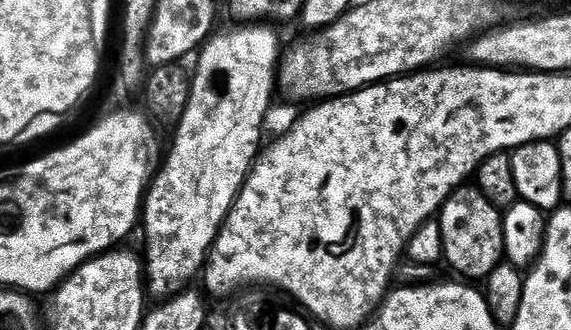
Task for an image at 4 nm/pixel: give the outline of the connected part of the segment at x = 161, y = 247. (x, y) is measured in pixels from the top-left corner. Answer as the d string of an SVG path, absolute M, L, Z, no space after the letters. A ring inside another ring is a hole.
M239 25L236 31L212 34L201 48L199 64L191 79L191 92L183 116L177 120L176 127L179 128L175 131L171 152L163 168L154 172L141 208L141 231L143 227L147 234L145 283L150 294L152 291L160 295L160 300L166 301L180 294L190 284L187 282L204 270L211 247L261 150L263 122L271 107L271 91L273 95L273 68L281 55L278 33L267 27L270 26Z

